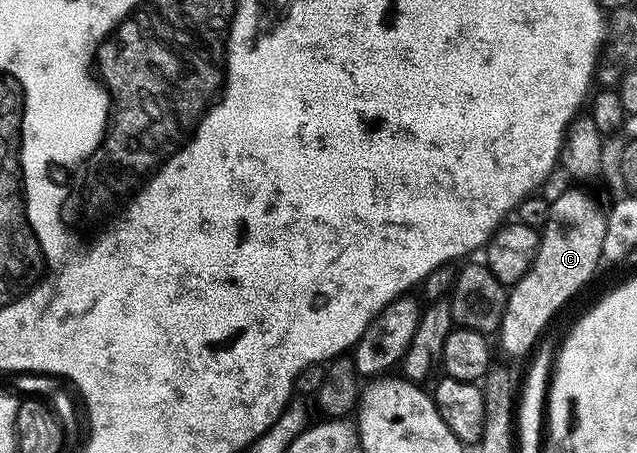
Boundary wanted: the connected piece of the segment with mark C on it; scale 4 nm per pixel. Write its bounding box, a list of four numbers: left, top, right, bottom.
[498,189,608,358]

